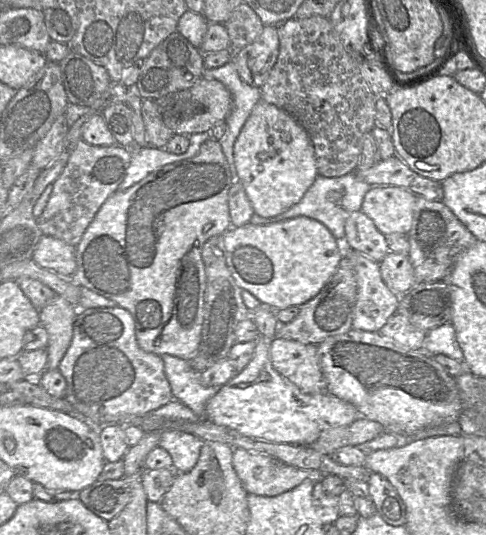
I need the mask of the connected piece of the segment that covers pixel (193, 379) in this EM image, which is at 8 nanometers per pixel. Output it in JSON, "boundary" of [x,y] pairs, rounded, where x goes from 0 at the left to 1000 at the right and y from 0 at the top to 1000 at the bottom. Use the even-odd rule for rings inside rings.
{"boundary":[[[352,662],[331,669],[356,746],[305,774],[391,789],[424,783],[424,757],[455,721],[420,721],[409,707],[414,695],[401,693],[381,671]]]}

